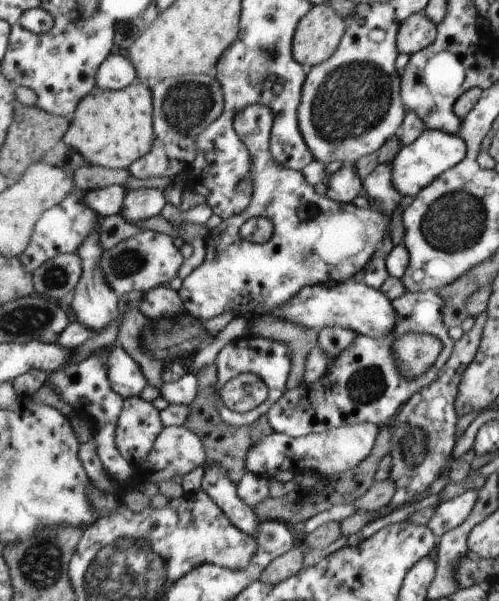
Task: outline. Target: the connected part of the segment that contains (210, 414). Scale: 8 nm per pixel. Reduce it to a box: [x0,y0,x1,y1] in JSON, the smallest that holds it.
[185,361,274,483]

